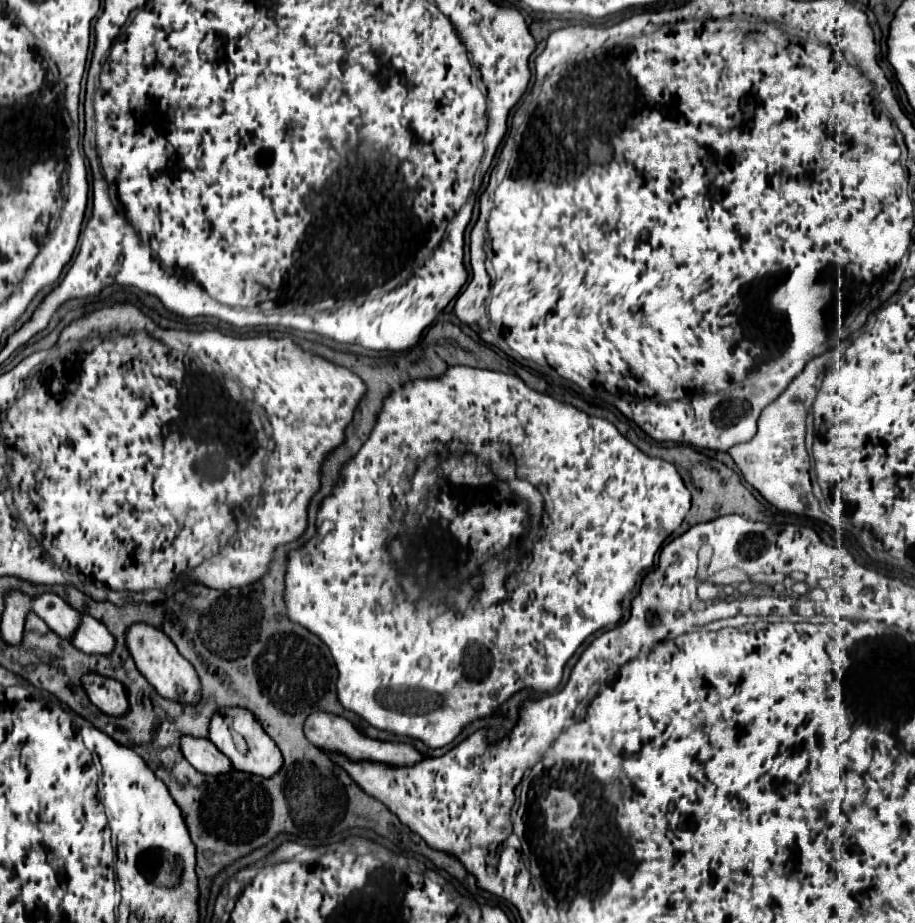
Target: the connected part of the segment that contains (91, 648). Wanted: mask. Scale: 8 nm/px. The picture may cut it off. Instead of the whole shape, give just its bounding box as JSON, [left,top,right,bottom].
[71,614,115,654]

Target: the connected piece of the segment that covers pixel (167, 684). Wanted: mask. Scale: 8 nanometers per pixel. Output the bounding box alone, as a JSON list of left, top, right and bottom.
[125,622,199,702]

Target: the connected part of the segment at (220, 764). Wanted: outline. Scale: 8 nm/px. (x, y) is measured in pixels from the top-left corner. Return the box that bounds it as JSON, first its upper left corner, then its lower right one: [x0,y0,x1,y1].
[179,736,231,774]

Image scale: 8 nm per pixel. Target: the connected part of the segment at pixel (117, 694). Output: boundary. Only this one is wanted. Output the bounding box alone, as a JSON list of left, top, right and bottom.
[83,672,127,716]

